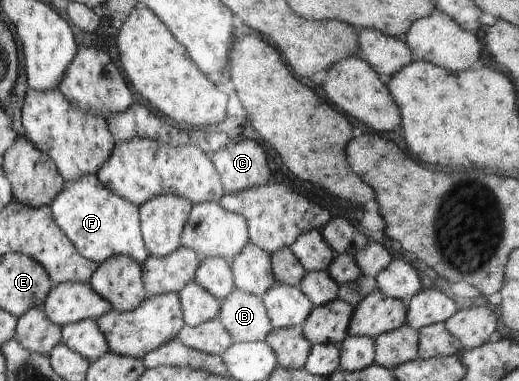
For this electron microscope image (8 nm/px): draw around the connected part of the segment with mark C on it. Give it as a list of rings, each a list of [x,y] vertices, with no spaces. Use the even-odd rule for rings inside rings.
[[[242,139],[240,143],[230,142],[224,149],[215,151],[210,158],[225,193],[264,185],[272,180],[264,149],[252,139]]]

